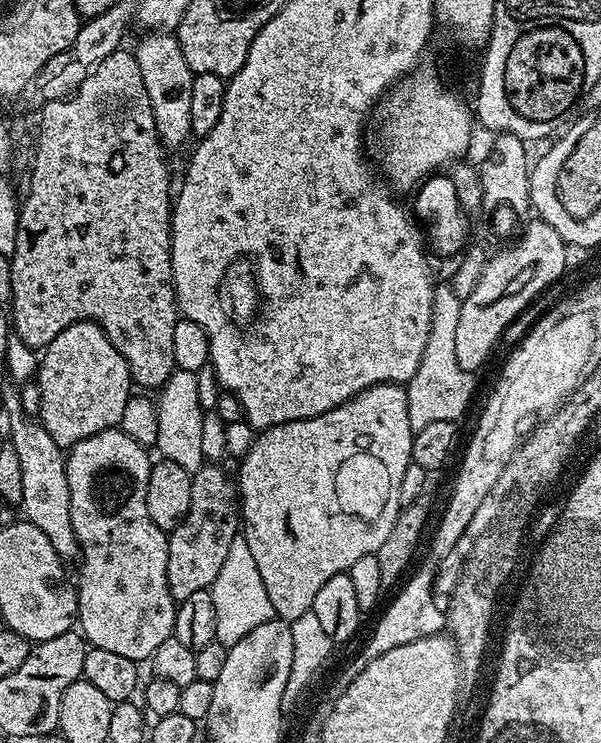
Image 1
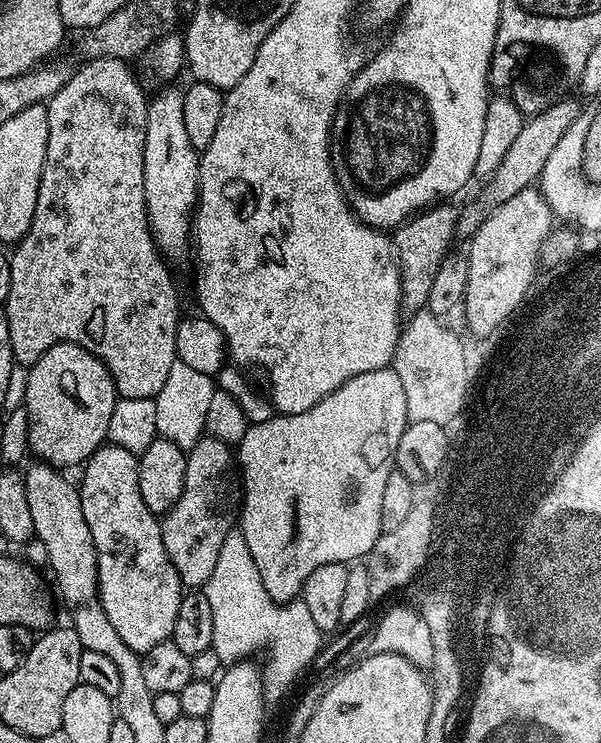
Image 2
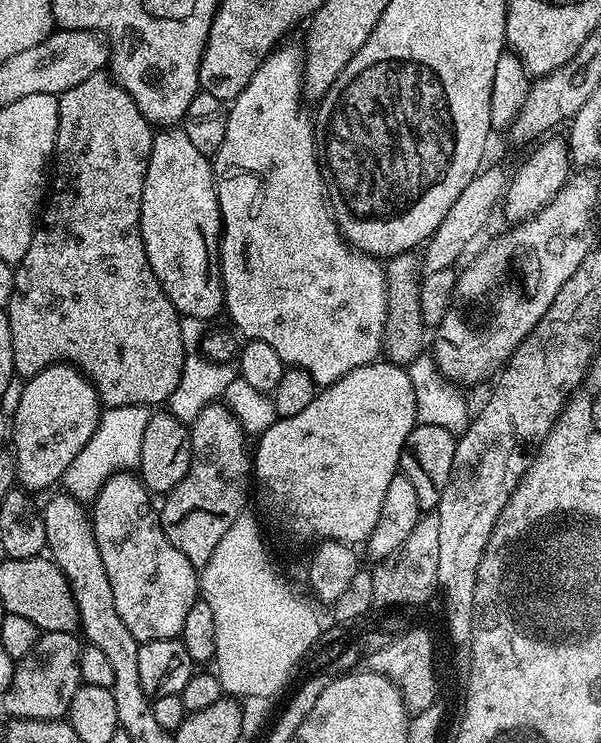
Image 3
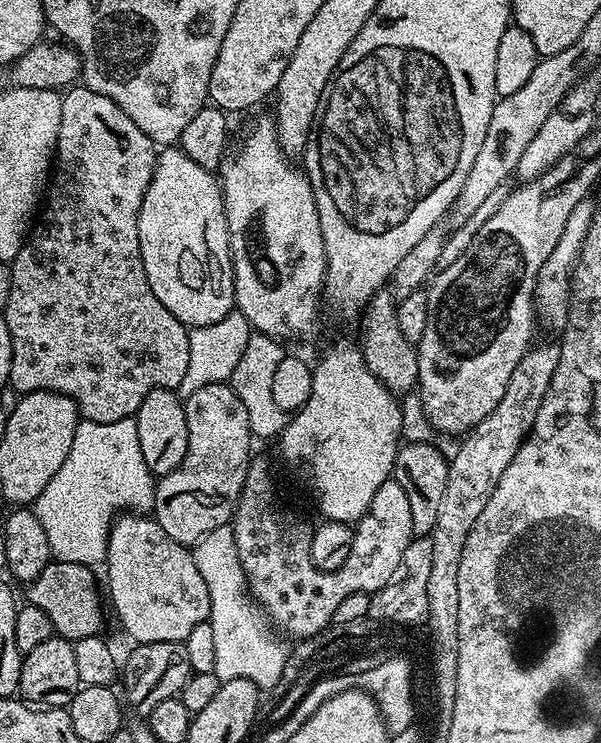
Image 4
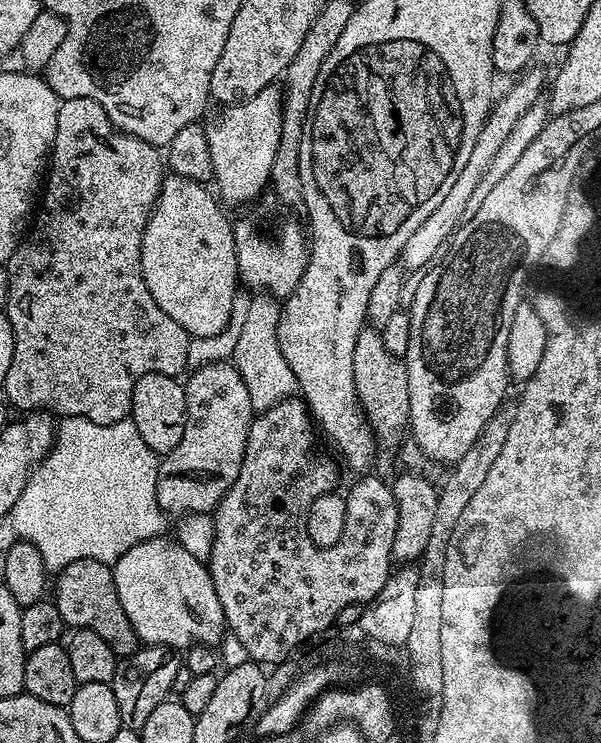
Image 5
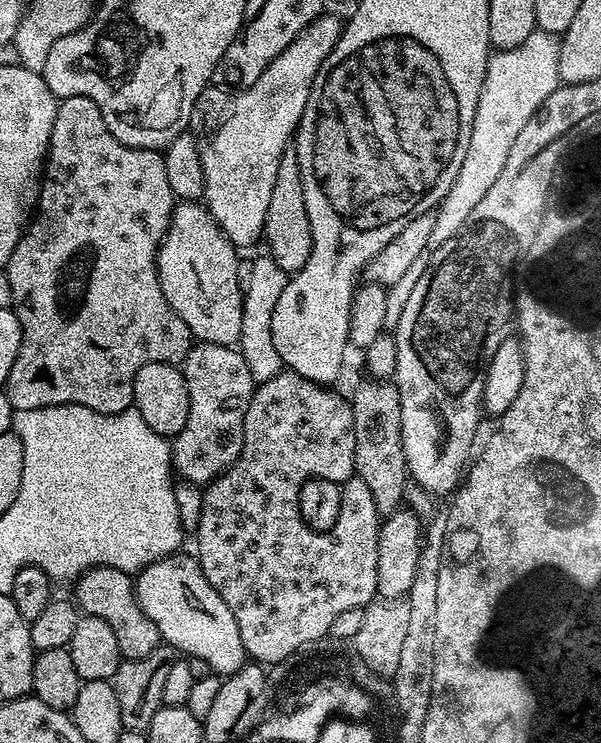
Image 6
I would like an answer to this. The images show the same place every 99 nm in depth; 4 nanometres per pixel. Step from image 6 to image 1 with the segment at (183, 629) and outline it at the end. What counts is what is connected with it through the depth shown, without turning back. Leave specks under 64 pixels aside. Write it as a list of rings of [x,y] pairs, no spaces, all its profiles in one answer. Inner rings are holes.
[[[119,427],[108,428],[104,432],[94,434],[66,452],[66,482],[70,482],[70,522],[74,522],[74,534],[78,545],[78,561],[80,560],[80,584],[76,588],[76,607],[78,609],[78,628],[85,641],[93,648],[111,650],[113,654],[122,654],[122,658],[130,658],[137,662],[147,661],[166,642],[166,638],[174,635],[172,627],[176,621],[177,600],[170,594],[166,562],[168,561],[168,537],[165,529],[154,526],[150,518],[150,510],[146,510],[146,486],[150,482],[150,470],[154,463],[153,457],[148,457],[149,449],[143,444],[134,442]]]

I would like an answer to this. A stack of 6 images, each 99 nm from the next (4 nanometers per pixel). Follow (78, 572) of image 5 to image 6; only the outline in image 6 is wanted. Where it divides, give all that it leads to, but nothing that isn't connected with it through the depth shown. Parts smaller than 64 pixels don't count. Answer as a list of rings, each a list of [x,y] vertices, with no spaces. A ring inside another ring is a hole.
[[[90,568],[75,581],[75,603],[85,616],[102,618],[114,630],[114,638],[118,638],[118,650],[126,660],[146,658],[155,648],[161,647],[160,631],[142,610],[136,600],[134,580],[131,575],[117,568]]]

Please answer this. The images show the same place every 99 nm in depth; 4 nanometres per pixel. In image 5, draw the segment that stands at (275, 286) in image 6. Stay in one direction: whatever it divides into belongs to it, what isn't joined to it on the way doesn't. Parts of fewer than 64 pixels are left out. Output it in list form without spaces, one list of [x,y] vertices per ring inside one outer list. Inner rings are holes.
[[[267,294],[253,295],[247,319],[242,324],[241,337],[235,347],[232,362],[246,384],[253,411],[256,412],[272,408],[280,400],[289,399],[296,390],[289,363],[276,343],[276,323],[279,320],[280,306],[273,297]]]

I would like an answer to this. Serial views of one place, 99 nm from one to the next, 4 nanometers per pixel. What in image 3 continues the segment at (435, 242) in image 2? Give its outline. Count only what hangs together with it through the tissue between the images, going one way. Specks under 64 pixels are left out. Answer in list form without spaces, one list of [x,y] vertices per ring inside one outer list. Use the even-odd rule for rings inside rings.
[[[415,251],[400,252],[387,257],[384,264],[386,282],[386,322],[384,323],[384,342],[382,356],[385,361],[396,366],[408,366],[425,349],[426,326],[420,317],[420,282],[422,279],[422,260]]]

